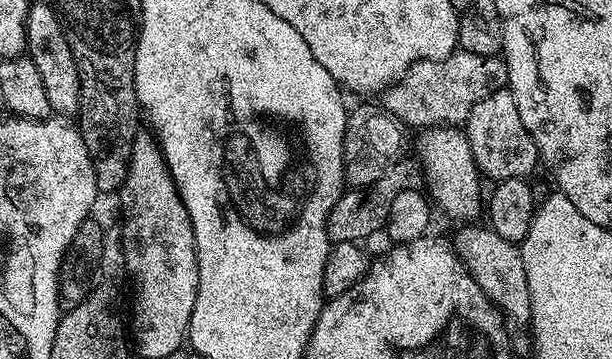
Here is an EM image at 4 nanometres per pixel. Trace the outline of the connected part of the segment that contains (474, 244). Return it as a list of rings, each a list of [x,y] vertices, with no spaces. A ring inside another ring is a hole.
[[[462,226],[457,237],[453,239],[455,252],[473,275],[474,281],[498,308],[508,318],[520,325],[530,322],[532,300],[529,297],[529,283],[525,274],[525,263],[522,248],[514,241],[509,241],[497,235],[488,226]]]

